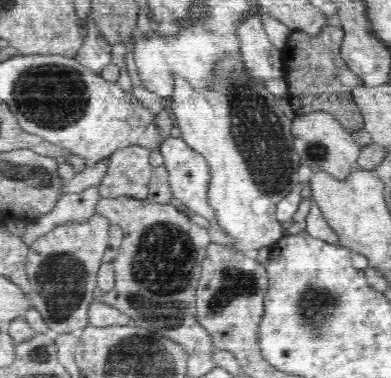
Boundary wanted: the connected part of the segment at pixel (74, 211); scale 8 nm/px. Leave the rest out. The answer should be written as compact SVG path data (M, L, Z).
M90 186L79 194L65 194L48 213L27 224L20 237L29 247L29 244L33 244L41 235L51 232L55 226L61 226L69 221L86 221L95 214L95 208L101 200L101 194L96 186Z

